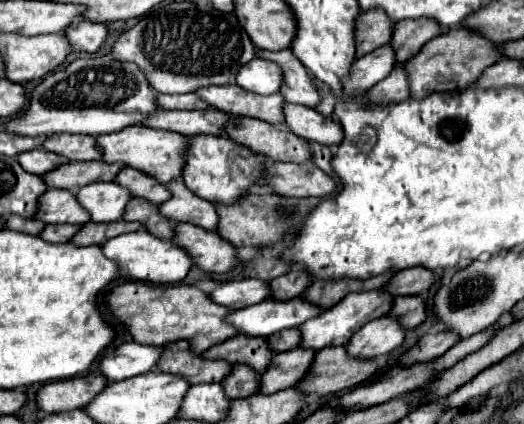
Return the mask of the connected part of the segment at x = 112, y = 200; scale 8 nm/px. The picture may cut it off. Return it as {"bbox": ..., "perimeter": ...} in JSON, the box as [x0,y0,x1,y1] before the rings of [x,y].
{"bbox":[78,182,132,222],"perimeter":[[[94,182],[78,192],[78,202],[90,212],[92,222],[120,220],[130,200],[132,192],[118,182]]]}

